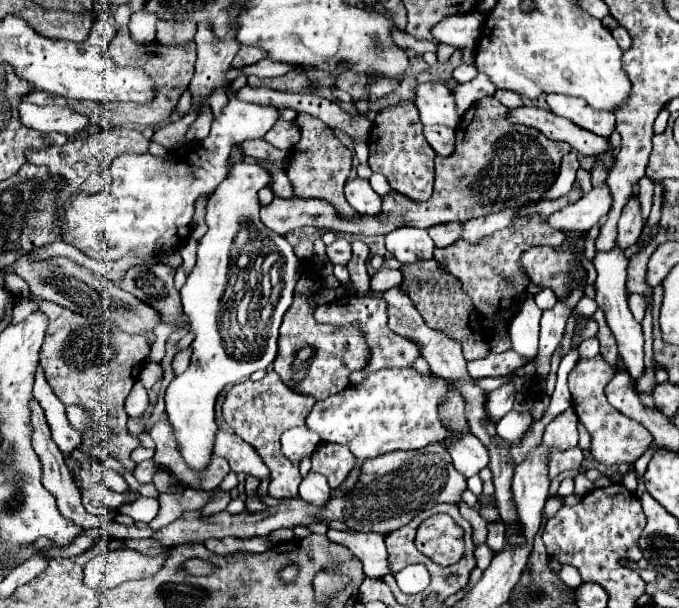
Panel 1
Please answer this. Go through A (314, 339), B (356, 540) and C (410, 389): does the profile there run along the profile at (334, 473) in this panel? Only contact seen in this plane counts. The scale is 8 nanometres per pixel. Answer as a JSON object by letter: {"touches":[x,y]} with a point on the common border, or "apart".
{"A":"apart","B":"apart","C":{"touches":[343,446]}}

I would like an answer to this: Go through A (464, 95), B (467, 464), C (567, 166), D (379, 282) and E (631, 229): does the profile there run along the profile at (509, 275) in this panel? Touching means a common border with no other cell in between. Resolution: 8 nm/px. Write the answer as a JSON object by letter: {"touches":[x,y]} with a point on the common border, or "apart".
{"A":"apart","B":"apart","C":{"touches":[566,192]},"D":"apart","E":"apart"}

